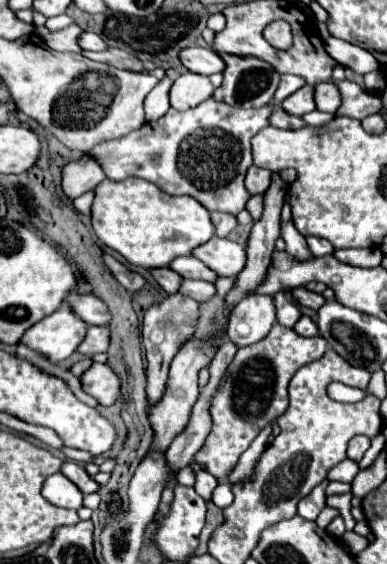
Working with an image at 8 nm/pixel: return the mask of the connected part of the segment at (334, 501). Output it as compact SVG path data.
M343 493L343 495L329 495L327 497L327 505L337 509L339 515L345 519L346 531L352 531L357 523L351 515L351 499L353 495L351 493Z

